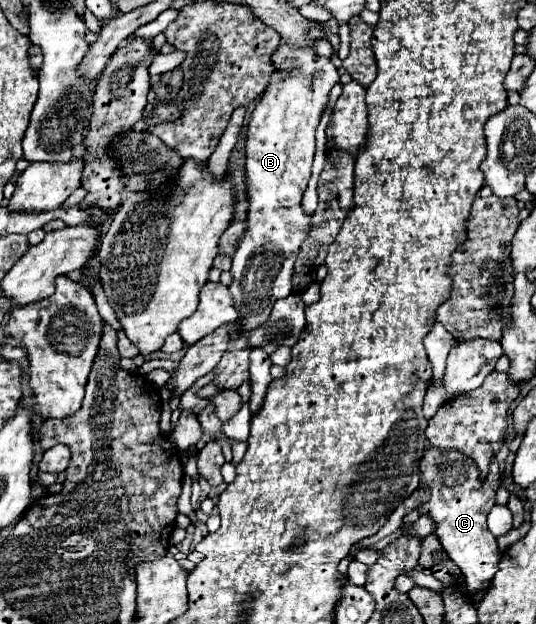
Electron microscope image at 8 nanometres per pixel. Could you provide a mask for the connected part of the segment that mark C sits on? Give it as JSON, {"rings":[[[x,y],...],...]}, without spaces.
{"rings":[[[427,448],[421,460],[421,488],[431,490],[429,502],[421,504],[421,514],[437,522],[437,536],[449,558],[459,566],[465,588],[471,596],[489,588],[491,578],[497,572],[501,550],[495,536],[487,528],[487,514],[495,506],[495,492],[501,486],[501,474],[497,462],[491,462],[491,470],[485,482],[479,480],[477,468],[471,460],[463,458],[463,452],[441,452]]]}

